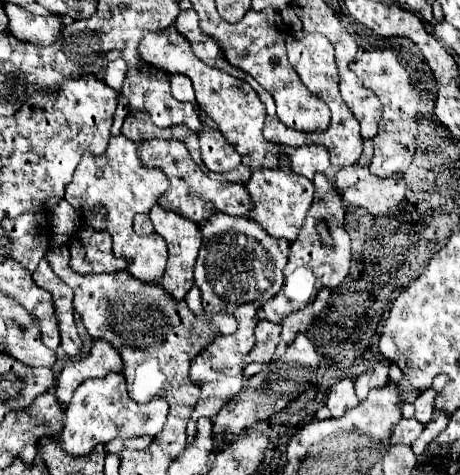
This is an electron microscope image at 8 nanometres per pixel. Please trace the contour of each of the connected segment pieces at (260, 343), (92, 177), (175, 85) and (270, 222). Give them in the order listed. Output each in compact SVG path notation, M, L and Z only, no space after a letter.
M260 319L256 327L256 345L246 355L246 363L262 363L262 365L272 363L278 341L280 341L280 325Z
M124 135L110 137L108 149L100 157L84 155L80 161L80 169L74 171L72 183L66 187L66 201L76 209L80 217L96 215L96 209L106 209L106 229L114 241L114 255L128 261L128 271L142 283L160 281L166 271L168 247L160 235L138 235L132 227L132 219L136 213L148 213L156 199L168 189L168 181L160 169L142 167L136 155L136 143L126 139Z
M172 75L172 95L180 101L190 101L196 107L196 99L194 99L194 87L190 83L190 79L186 79L186 75Z
M250 167L250 173L252 175L246 183L246 191L250 195L250 201L254 203L254 211L250 219L258 223L270 237L284 237L288 241L294 241L302 227L306 211L310 209L312 195L314 195L314 183L302 175L284 173L280 169Z

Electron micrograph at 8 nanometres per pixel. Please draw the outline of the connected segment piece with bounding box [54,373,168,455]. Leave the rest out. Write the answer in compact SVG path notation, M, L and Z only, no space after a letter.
M110 373L102 379L86 379L76 391L66 407L66 425L62 433L54 439L72 453L72 455L88 455L98 443L108 443L116 437L138 437L138 435L158 435L166 423L168 403L162 399L154 399L150 403L136 403L128 397L124 375Z

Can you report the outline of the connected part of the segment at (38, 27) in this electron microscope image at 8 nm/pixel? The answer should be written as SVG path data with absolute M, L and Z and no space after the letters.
M4 3L4 9L10 19L10 33L22 41L30 41L38 45L52 45L56 43L56 39L62 37L66 29L66 23L62 21L60 15L36 17L14 3Z

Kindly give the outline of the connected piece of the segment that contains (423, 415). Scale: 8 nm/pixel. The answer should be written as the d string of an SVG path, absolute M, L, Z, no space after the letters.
M428 389L424 393L420 393L414 401L414 407L416 407L416 413L414 417L418 419L418 423L426 425L430 419L432 419L432 411L434 411L434 395L436 391L434 389Z

